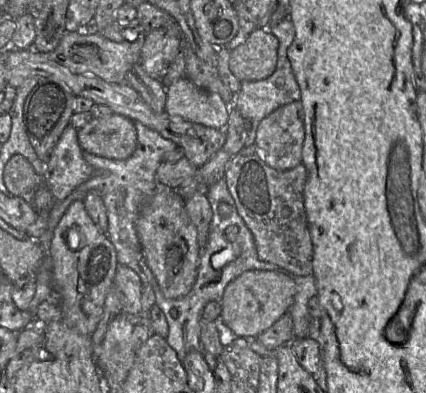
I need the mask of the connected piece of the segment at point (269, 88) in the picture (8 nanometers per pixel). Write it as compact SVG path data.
M289 18L281 20L278 24L262 28L268 29L279 41L277 63L274 72L265 79L261 80L243 80L240 90L233 94L232 105L236 108L245 120L248 120L252 126L258 126L259 122L268 114L280 106L289 104L293 101L300 101L300 88L296 82L291 63L287 57L288 47L294 39L295 30Z

